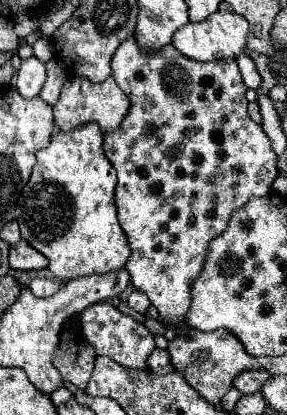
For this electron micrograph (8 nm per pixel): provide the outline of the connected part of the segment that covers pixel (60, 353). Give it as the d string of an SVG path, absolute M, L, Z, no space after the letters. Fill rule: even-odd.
M68 320L60 332L60 344L52 354L52 364L56 370L64 380L84 390L94 372L94 358L94 346L84 340L80 322Z

